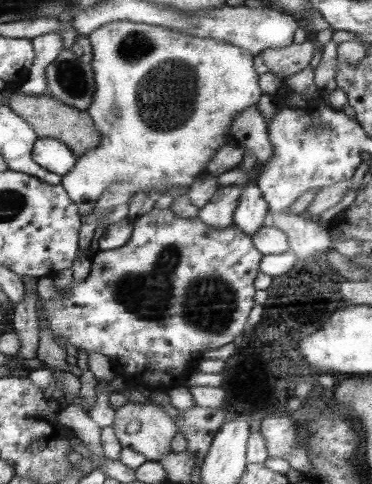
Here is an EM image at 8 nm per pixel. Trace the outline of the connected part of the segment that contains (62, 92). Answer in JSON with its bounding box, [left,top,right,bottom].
[47,49,94,112]

